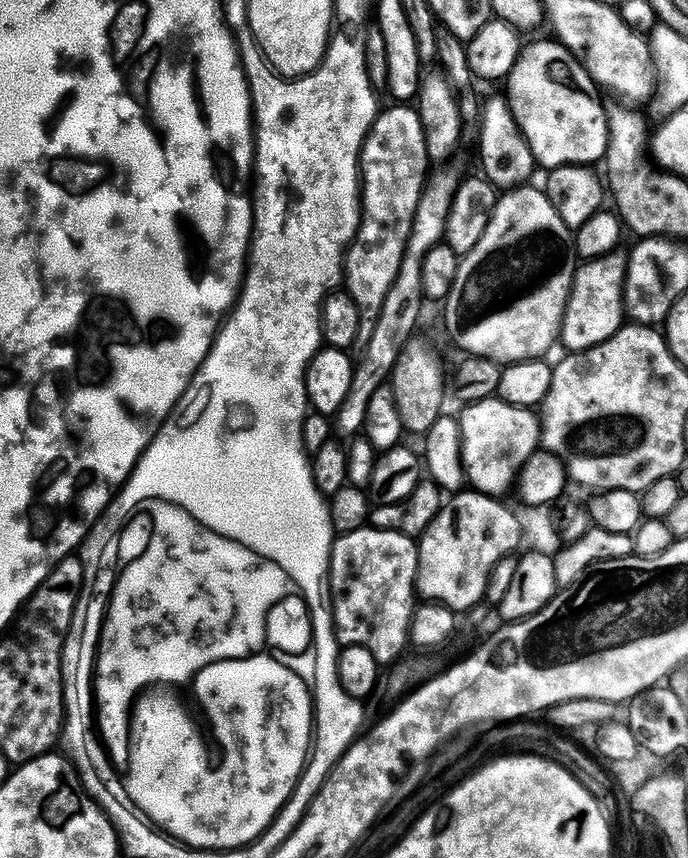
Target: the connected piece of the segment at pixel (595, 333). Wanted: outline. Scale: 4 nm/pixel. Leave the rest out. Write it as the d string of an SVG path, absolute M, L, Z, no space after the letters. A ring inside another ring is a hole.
M584 262L581 265L572 280L572 289L564 304L564 317L560 320L560 340L572 354L598 346L622 327L622 284L617 273L615 276L599 268L601 265L596 262Z

